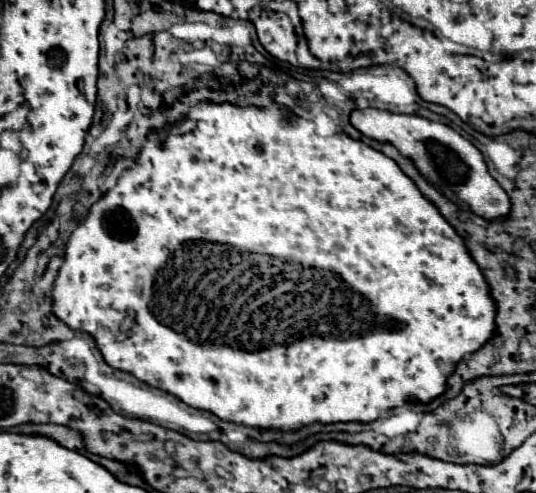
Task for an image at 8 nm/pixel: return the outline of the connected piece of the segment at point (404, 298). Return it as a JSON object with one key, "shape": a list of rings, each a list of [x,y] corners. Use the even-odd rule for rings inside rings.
{"shape":[[[205,100],[205,102],[199,102],[199,104],[189,112],[189,116],[185,116],[179,124],[175,122],[175,124],[167,124],[167,126],[163,126],[163,128],[151,130],[151,132],[147,134],[145,146],[141,148],[139,156],[135,158],[135,166],[129,168],[129,170],[125,170],[125,172],[119,176],[119,182],[117,182],[111,190],[107,190],[107,192],[89,208],[87,218],[73,230],[73,234],[71,234],[67,246],[65,246],[65,256],[63,256],[61,266],[59,266],[59,274],[57,274],[57,278],[55,278],[53,294],[51,294],[51,296],[53,296],[53,314],[55,314],[59,320],[63,320],[69,328],[87,332],[87,334],[95,340],[99,352],[103,354],[103,360],[105,360],[111,368],[129,372],[129,374],[133,374],[135,378],[139,378],[141,382],[147,382],[147,384],[153,386],[153,388],[159,388],[159,390],[165,390],[165,392],[177,396],[177,398],[179,398],[181,402],[185,402],[187,406],[193,406],[193,408],[197,408],[197,410],[211,412],[211,414],[215,414],[217,418],[221,418],[221,420],[225,420],[225,422],[235,422],[235,424],[243,424],[243,426],[259,428],[259,430],[281,430],[281,432],[293,432],[293,430],[299,430],[299,428],[303,428],[303,426],[311,426],[311,424],[315,424],[315,422],[321,422],[321,424],[335,424],[335,422],[373,422],[373,420],[379,418],[379,414],[381,414],[383,410],[389,410],[389,408],[395,408],[395,406],[403,406],[403,404],[407,404],[407,402],[411,402],[411,404],[429,404],[431,400],[435,400],[437,396],[441,396],[441,394],[447,390],[447,378],[453,374],[453,368],[457,366],[457,362],[461,362],[465,356],[477,352],[479,348],[483,348],[483,346],[495,336],[495,330],[497,330],[497,324],[495,324],[495,312],[497,312],[497,310],[495,310],[495,300],[493,300],[493,296],[489,296],[489,284],[487,284],[487,280],[485,280],[481,268],[477,266],[477,262],[471,258],[471,254],[469,254],[469,250],[467,250],[467,246],[465,246],[465,240],[463,240],[463,238],[455,232],[455,228],[443,218],[443,214],[437,210],[437,206],[421,194],[421,190],[419,190],[419,188],[415,186],[415,182],[397,166],[397,162],[391,160],[391,158],[387,158],[383,152],[373,150],[371,146],[363,144],[361,140],[353,140],[353,138],[351,138],[349,134],[345,134],[345,132],[339,132],[339,134],[329,136],[329,138],[321,138],[321,136],[315,134],[315,122],[295,116],[291,110],[287,110],[285,106],[279,106],[279,104],[275,104],[275,102],[269,104],[267,108],[257,108],[257,106],[237,106],[237,104],[229,104],[229,102],[217,104],[217,102]],[[237,248],[241,248],[241,252],[265,252],[265,254],[269,254],[269,256],[281,256],[281,260],[293,260],[293,262],[305,266],[305,268],[301,268],[301,266],[297,266],[297,264],[291,264],[289,320],[277,320],[277,322],[279,322],[279,332],[277,332],[277,322],[275,322],[275,324],[273,324],[273,322],[267,322],[267,320],[257,322],[257,326],[261,328],[259,340],[261,340],[263,336],[265,336],[265,338],[269,336],[269,338],[271,338],[271,344],[277,344],[277,340],[279,340],[279,344],[284,344],[284,346],[271,346],[271,348],[263,348],[263,350],[251,352],[248,350],[233,350],[231,346],[217,344],[217,340],[221,340],[221,336],[225,336],[225,332],[229,332],[229,336],[237,336],[237,340],[241,340],[241,336],[245,336],[245,332],[249,332],[247,326],[241,326],[243,322],[235,322],[235,324],[233,324],[233,320],[235,320],[235,290],[231,290],[231,264],[229,264],[229,260],[231,260],[231,258],[237,258],[237,252],[239,252]],[[149,310],[153,312],[153,316],[155,316],[157,320],[167,320],[169,314],[173,314],[173,310],[177,310],[177,318],[193,322],[193,336],[195,336],[195,328],[207,326],[207,320],[199,320],[199,318],[209,318],[209,314],[211,314],[211,318],[213,318],[213,316],[227,316],[227,318],[231,318],[231,320],[229,320],[229,322],[215,322],[215,324],[211,322],[211,330],[197,330],[197,332],[199,332],[199,338],[207,338],[211,344],[193,344],[187,336],[181,336],[179,332],[173,332],[173,328],[165,328],[161,322],[157,322],[157,320],[151,316]]]}

